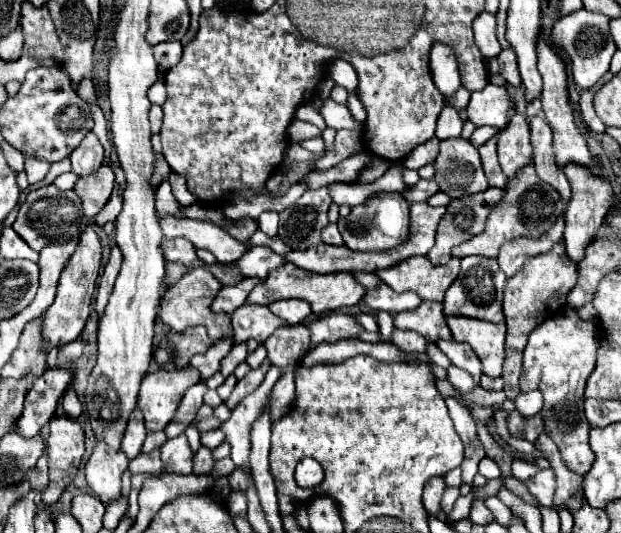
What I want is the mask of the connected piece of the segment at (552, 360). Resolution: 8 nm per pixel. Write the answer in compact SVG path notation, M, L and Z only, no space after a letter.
M566 309L562 315L546 319L530 333L520 373L522 393L532 389L542 391L544 431L556 441L566 467L580 475L586 475L594 461L594 453L588 445L590 425L584 415L584 387L596 367L598 345L596 325L592 321L582 321L574 309Z

